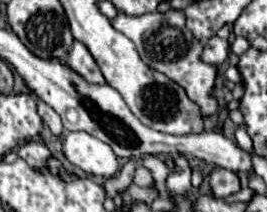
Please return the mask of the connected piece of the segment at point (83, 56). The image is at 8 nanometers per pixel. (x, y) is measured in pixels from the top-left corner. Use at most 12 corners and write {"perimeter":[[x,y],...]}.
{"perimeter":[[73,41],[67,65],[89,83],[103,83],[87,47]]}

